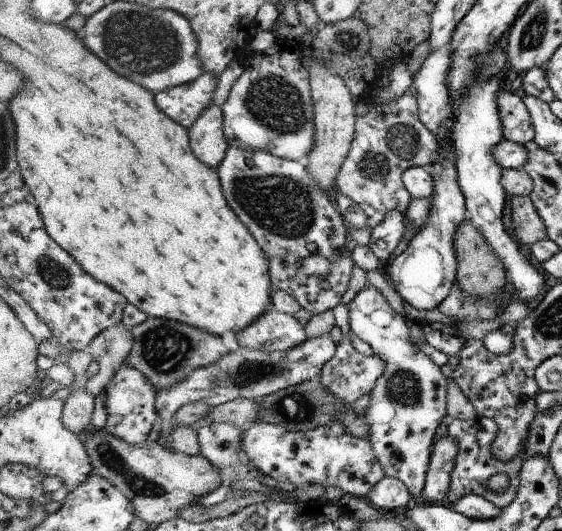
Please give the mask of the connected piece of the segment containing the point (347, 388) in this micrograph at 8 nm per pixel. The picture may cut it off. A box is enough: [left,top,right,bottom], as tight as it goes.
[319,332,385,408]

